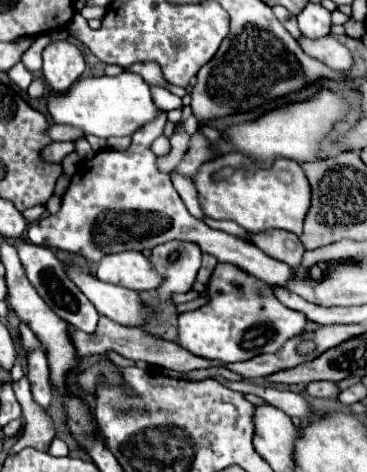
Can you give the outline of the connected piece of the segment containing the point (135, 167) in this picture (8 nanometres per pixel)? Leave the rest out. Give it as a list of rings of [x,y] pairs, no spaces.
[[[160,111],[160,117],[152,125],[144,125],[144,129],[132,135],[132,145],[126,151],[104,149],[104,169],[96,161],[88,163],[88,169],[77,169],[62,197],[60,211],[50,219],[34,221],[28,229],[28,239],[36,245],[80,255],[92,263],[112,253],[148,251],[166,241],[184,239],[198,243],[202,253],[210,253],[222,263],[234,263],[268,285],[286,285],[292,281],[290,265],[268,257],[252,243],[210,229],[204,221],[188,213],[172,187],[170,175],[156,167],[158,157],[152,153],[152,141],[162,135],[164,125],[166,111]]]

